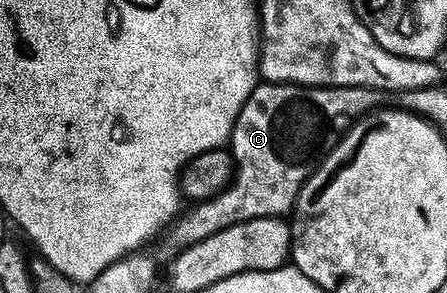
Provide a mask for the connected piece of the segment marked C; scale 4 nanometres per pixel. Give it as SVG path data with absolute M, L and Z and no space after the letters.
M262 81L240 106L239 116L232 122L233 180L222 194L198 201L194 210L180 217L182 243L198 242L243 220L288 215L296 207L299 192L316 170L318 161L337 147L337 141L354 120L360 120L378 109L384 103L381 102L384 98L387 98L386 91L375 90L371 86L299 86L296 82Z

